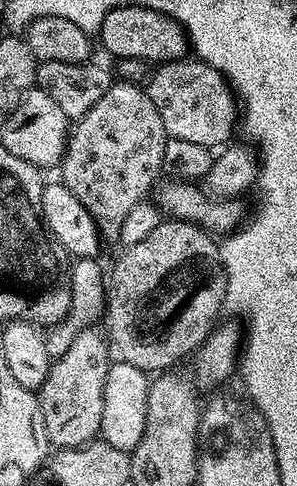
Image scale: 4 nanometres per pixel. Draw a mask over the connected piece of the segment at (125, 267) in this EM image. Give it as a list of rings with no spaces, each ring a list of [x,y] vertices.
[[[163,220],[139,244],[124,247],[107,278],[103,311],[104,329],[116,357],[146,372],[164,372],[178,365],[180,358],[194,353],[218,325],[217,313],[225,306],[225,269],[218,243],[208,230],[192,222]]]

